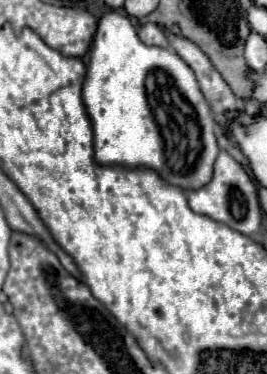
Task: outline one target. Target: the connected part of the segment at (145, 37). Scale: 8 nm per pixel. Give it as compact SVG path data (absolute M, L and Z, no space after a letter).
M145 23L139 27L139 39L145 45L157 45L157 47L169 47L169 39L163 33L163 29L157 23Z

